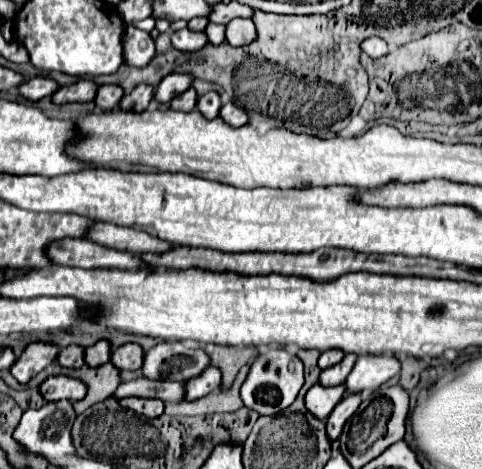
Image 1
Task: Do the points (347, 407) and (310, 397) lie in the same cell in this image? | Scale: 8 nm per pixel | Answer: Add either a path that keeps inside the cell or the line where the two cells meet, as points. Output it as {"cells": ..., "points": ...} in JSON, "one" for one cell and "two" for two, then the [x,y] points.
{"cells":"two","points":[[326,421],[329,414],[333,412],[333,408],[337,406],[346,394]]}

